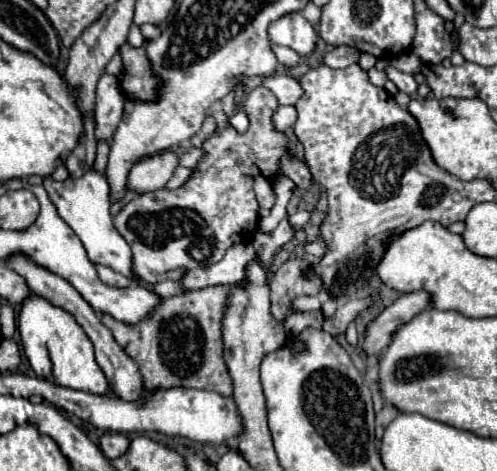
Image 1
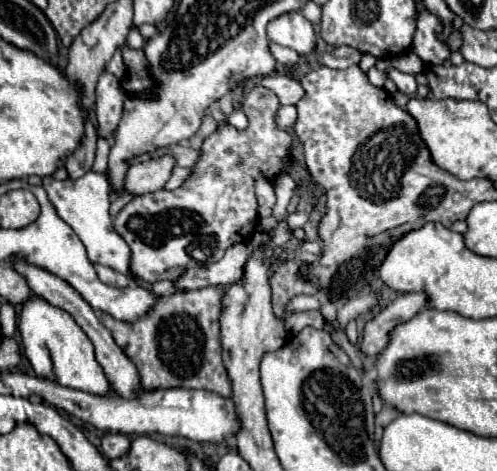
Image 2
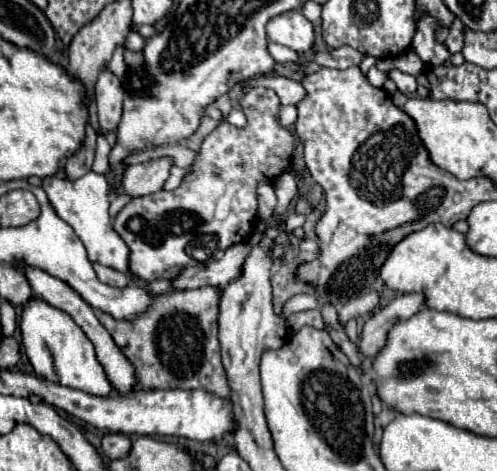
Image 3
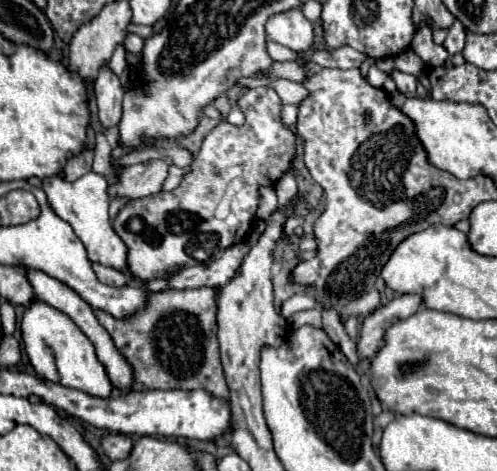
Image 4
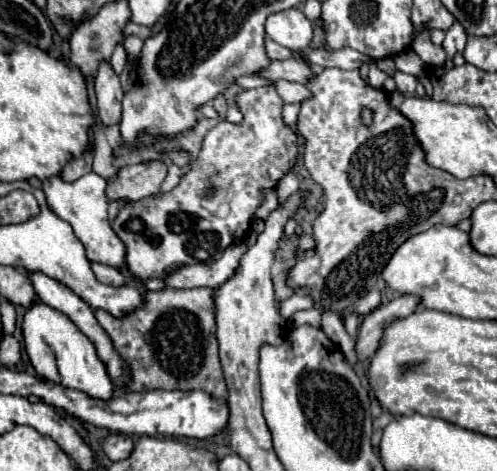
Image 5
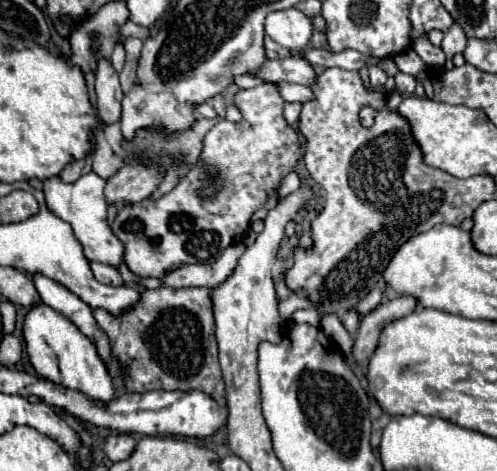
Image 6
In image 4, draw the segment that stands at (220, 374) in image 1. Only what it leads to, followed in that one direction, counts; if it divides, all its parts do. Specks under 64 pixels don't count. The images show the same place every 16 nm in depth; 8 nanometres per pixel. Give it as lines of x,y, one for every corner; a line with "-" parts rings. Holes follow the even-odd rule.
218,288
166,290
150,294
146,310
138,312
130,320
116,320
102,310
96,312
98,322
110,332
116,348
134,366
132,390
202,388
218,398
228,398
228,384
224,380
216,338
216,298

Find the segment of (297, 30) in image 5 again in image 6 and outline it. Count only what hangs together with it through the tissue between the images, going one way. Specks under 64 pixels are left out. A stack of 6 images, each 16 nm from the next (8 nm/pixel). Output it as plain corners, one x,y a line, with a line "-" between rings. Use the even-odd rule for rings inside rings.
298,8
272,12
266,18
266,34
280,46
302,52
310,44
312,22

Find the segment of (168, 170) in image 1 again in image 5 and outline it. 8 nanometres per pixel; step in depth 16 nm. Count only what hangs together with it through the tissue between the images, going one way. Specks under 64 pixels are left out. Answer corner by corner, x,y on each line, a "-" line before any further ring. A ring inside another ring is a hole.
152,160
152,162
136,164
136,166
124,166
108,182
106,194
110,200
118,200
118,198
142,200
160,190
160,184
164,182
166,172
168,172
168,166
162,160

